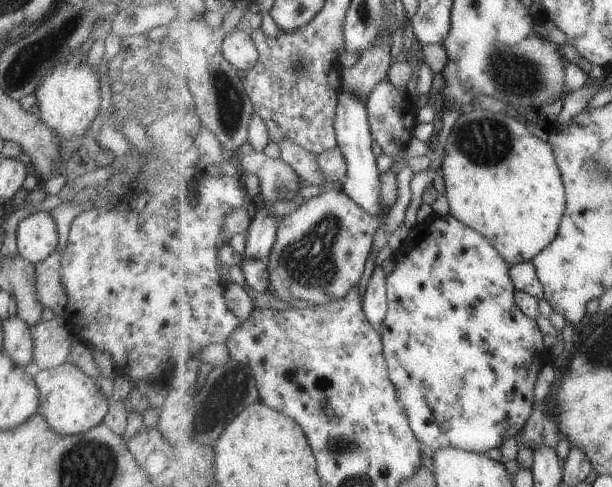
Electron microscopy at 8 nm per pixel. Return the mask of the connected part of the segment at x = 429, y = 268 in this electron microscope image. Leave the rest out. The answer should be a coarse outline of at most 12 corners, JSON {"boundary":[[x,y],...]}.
{"boundary":[[417,223],[380,335],[417,438],[519,438],[547,351],[511,265]]}

